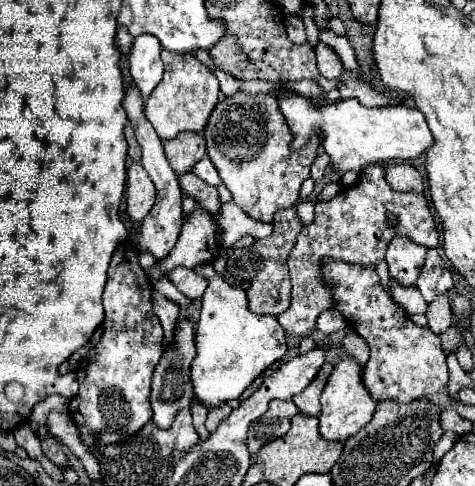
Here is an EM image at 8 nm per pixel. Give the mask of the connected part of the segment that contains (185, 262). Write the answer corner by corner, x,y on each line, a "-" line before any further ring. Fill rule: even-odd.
186,220
176,246
164,260
158,262
160,270
168,274
176,266
194,268
202,262
212,262
220,252
214,232
216,226
212,220

